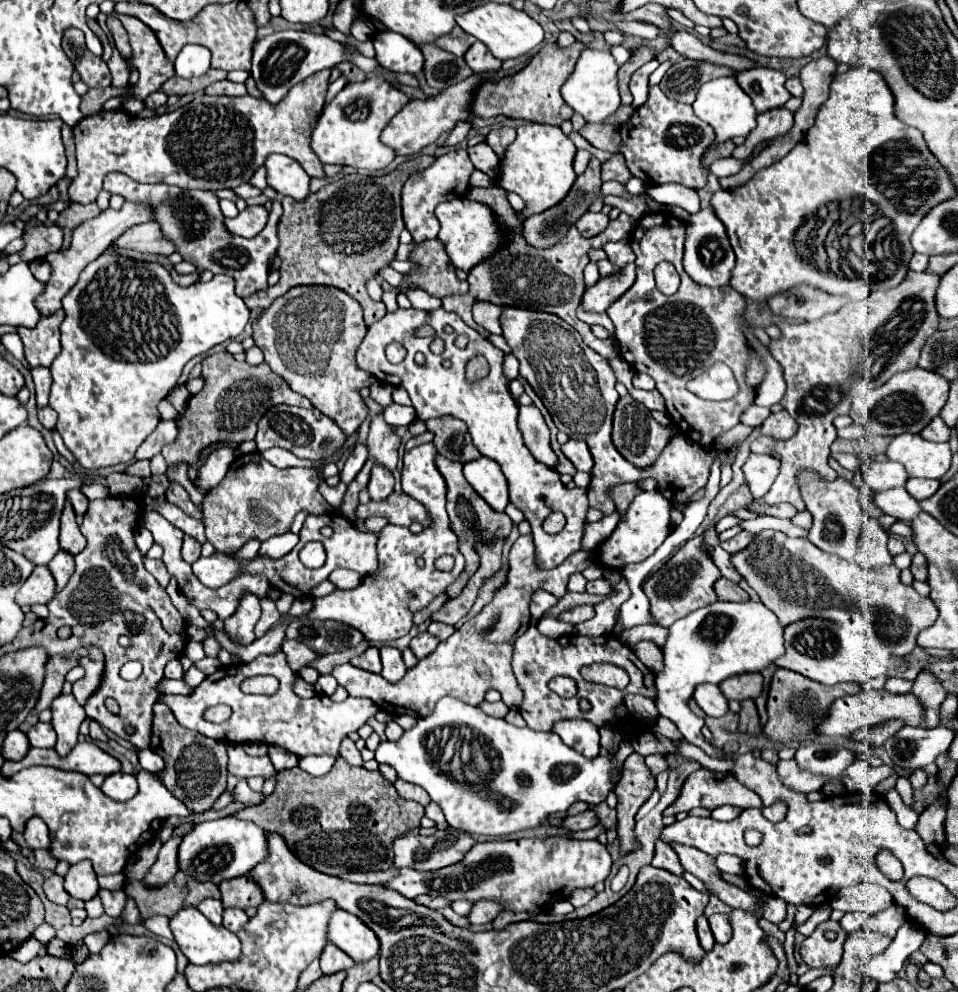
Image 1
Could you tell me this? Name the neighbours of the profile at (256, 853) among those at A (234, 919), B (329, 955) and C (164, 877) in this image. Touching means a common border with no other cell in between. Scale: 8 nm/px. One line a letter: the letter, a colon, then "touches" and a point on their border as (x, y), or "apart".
A: apart
B: apart
C: touches (177, 853)

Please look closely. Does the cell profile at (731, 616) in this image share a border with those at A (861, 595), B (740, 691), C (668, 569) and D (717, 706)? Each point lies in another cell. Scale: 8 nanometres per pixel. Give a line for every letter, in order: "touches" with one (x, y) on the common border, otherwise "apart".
A: touches (773, 612)
B: touches (739, 674)
C: touches (692, 611)
D: touches (703, 683)

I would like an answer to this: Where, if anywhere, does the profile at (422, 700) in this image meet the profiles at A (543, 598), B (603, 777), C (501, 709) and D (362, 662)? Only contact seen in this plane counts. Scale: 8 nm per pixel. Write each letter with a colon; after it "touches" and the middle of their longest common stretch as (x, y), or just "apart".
A: touches (530, 599)
B: touches (451, 697)
C: touches (505, 704)
D: touches (363, 669)

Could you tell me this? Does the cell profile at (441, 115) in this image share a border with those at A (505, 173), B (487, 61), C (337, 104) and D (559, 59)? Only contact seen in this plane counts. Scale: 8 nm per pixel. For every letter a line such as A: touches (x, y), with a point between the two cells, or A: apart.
A: apart
B: touches (481, 74)
C: touches (386, 125)
D: touches (472, 94)

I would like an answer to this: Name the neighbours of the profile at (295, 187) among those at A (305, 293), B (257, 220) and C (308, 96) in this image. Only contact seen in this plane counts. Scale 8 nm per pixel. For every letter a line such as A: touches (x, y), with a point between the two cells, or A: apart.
A: apart
B: apart
C: touches (289, 157)

